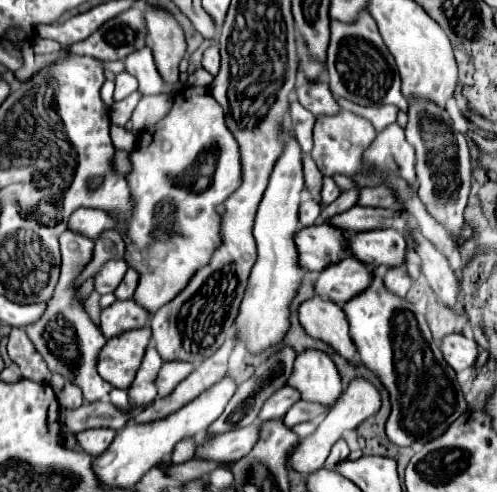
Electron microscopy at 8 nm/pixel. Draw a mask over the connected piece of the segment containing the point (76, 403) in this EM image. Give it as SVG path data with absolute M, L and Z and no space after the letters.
M65 384L63 390L57 394L57 400L63 408L78 408L83 404L83 395L75 384Z

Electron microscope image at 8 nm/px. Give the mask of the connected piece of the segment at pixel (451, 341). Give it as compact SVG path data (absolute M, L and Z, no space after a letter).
M449 334L441 340L441 352L453 370L465 370L477 360L477 342L465 338L463 334Z

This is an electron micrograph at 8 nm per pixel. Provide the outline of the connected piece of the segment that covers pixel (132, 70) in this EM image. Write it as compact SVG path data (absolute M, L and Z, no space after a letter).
M145 46L143 50L137 50L137 52L133 52L131 56L127 56L125 66L127 66L127 72L137 78L141 96L143 96L143 94L145 94L145 96L151 96L151 94L171 94L171 92L177 88L177 84L171 86L171 84L167 84L167 82L159 76L149 46Z

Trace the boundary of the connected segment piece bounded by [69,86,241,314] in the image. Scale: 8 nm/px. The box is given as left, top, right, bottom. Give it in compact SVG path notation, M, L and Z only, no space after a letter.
M187 86L183 92L179 92L179 96L173 100L173 106L171 106L171 112L167 112L167 116L163 120L159 120L159 124L151 126L151 128L145 128L141 134L139 134L139 142L135 146L135 150L129 154L129 162L131 162L131 170L129 174L125 176L127 184L129 184L129 190L131 190L131 200L133 200L133 212L127 220L115 220L109 212L103 212L103 210L95 210L95 208L77 208L71 218L69 218L69 230L73 232L79 232L91 240L97 240L105 230L115 230L121 234L123 242L125 242L125 262L129 266L133 266L135 270L139 270L139 286L135 290L135 302L139 302L141 306L145 306L151 314L157 312L163 304L171 302L185 286L187 286L187 280L191 280L191 276L195 276L195 272L199 272L199 268L207 266L215 248L221 244L221 216L217 212L217 206L221 206L227 196L231 196L231 192L235 192L241 184L241 164L239 164L239 144L235 140L235 136L231 136L231 130L227 128L225 124L225 116L223 116L223 110L219 108L219 104L215 104L215 98L211 96L209 88L201 88L201 86Z

